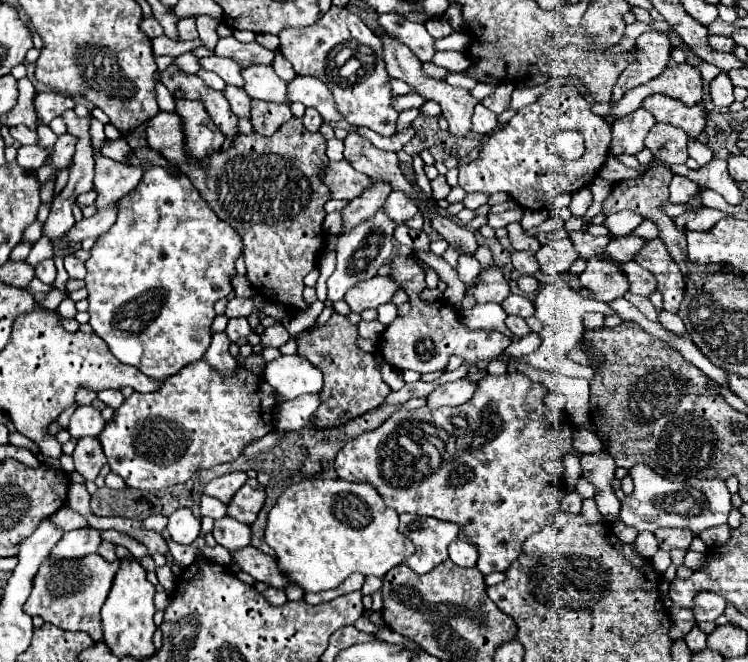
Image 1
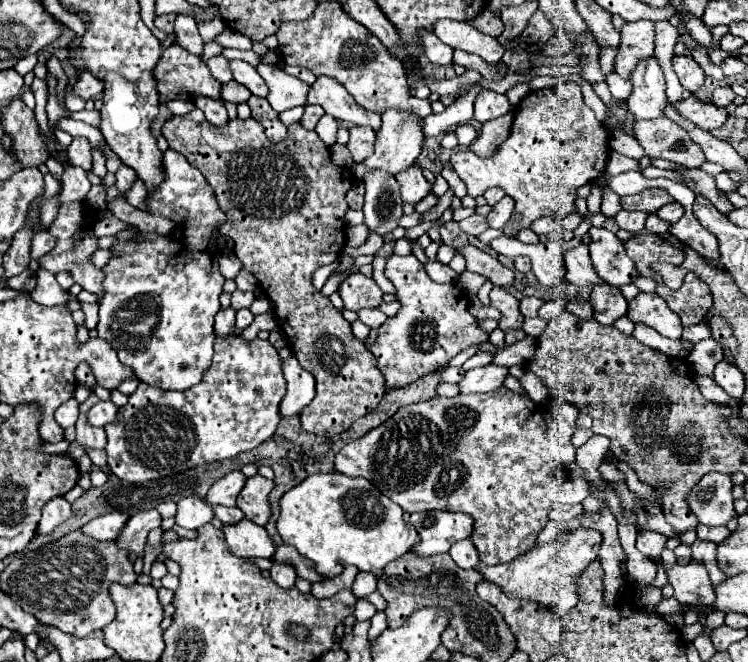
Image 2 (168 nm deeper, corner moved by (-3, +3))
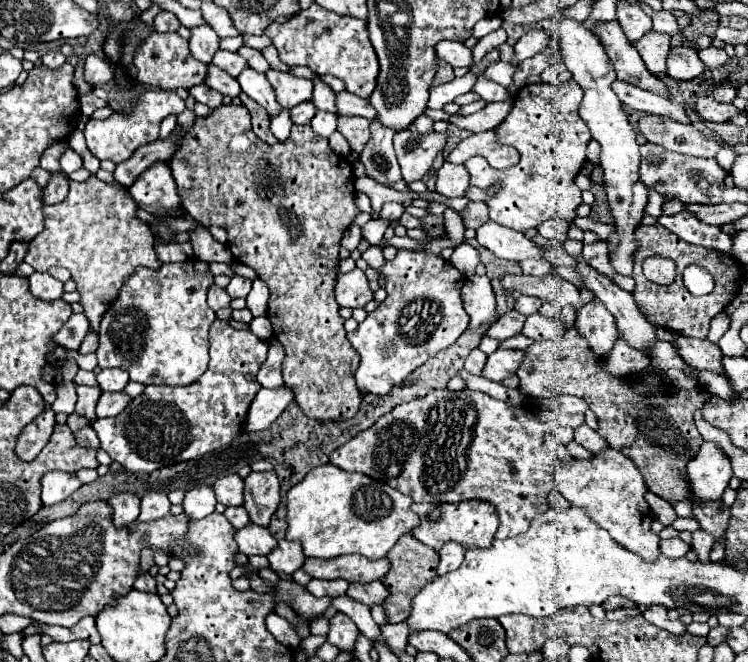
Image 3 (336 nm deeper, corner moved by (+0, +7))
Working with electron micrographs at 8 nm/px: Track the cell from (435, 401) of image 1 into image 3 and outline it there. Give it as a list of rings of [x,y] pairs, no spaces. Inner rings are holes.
[[[498,348],[496,352],[492,352],[488,356],[488,362],[484,366],[484,376],[488,380],[502,382],[502,380],[506,380],[506,378],[516,374],[516,370],[520,368],[522,360],[524,360],[524,352],[522,350]]]

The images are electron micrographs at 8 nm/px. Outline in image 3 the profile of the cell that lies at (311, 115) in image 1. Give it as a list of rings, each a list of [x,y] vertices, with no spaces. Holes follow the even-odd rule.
[[[304,102],[304,104],[290,108],[290,118],[294,124],[310,124],[314,114],[316,114],[316,108],[312,102]]]

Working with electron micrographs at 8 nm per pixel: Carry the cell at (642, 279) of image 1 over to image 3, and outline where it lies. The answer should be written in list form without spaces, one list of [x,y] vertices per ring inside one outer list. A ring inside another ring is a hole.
[[[598,240],[594,244],[584,244],[582,250],[582,258],[588,266],[592,266],[594,270],[602,272],[602,274],[614,274],[614,268],[610,266],[610,254],[608,254],[608,244]]]

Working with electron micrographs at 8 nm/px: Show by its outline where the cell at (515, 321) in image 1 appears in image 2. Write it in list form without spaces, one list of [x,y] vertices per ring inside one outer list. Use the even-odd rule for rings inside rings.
[[[535,316],[535,318],[525,318],[525,322],[523,322],[523,330],[525,330],[529,336],[537,338],[537,336],[545,330],[545,320],[539,318],[539,316]]]

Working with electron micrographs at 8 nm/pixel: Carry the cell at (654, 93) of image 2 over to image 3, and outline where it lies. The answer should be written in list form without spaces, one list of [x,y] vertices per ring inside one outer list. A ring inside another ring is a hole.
[[[648,32],[648,36],[642,36],[642,40],[634,42],[636,50],[640,52],[646,68],[660,76],[666,74],[666,56],[670,52],[670,34],[662,34],[662,32]]]

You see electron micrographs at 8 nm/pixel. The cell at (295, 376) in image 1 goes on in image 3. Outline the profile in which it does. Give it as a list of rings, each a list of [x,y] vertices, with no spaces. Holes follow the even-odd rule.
[[[288,386],[278,390],[260,390],[250,404],[250,412],[246,414],[246,430],[256,432],[268,428],[292,400],[294,392]]]

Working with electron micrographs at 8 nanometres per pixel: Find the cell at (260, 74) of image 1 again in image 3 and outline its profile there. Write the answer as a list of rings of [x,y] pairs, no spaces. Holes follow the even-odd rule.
[[[268,70],[268,82],[276,90],[276,100],[284,108],[292,108],[296,104],[312,100],[312,82],[306,78],[298,78],[292,74],[282,74],[276,70]]]

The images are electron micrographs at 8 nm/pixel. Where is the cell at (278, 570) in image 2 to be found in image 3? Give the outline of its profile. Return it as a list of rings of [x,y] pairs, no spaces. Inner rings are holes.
[[[280,540],[278,546],[268,554],[268,562],[272,570],[282,570],[286,574],[296,572],[302,568],[306,556],[302,554],[302,544],[290,542],[290,540]]]

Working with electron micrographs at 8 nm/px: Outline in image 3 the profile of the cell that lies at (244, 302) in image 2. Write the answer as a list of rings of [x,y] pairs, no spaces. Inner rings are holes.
[[[232,276],[230,284],[226,286],[230,298],[246,298],[248,292],[250,292],[250,288],[252,288],[252,280],[240,278],[240,276]]]

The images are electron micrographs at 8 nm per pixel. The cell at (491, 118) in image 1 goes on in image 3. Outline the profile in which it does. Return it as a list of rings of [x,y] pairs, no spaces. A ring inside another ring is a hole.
[[[478,78],[478,82],[474,84],[472,90],[476,94],[480,94],[482,100],[486,100],[486,102],[502,102],[502,100],[510,98],[506,88],[502,88],[500,84],[496,84],[496,82],[488,80],[488,78]]]

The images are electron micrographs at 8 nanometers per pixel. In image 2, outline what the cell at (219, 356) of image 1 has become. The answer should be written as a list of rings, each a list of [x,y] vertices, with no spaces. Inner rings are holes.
[[[227,308],[227,310],[219,310],[215,316],[215,336],[225,338],[235,334],[235,310]]]

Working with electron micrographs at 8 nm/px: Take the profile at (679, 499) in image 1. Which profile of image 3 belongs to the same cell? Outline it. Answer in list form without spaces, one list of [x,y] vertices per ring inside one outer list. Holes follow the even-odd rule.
[[[702,442],[698,454],[690,464],[692,486],[696,500],[720,500],[732,474],[730,458],[720,450],[716,442]]]

